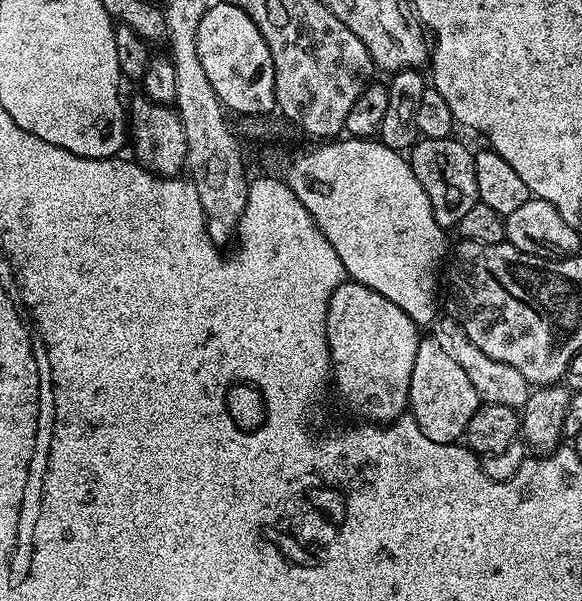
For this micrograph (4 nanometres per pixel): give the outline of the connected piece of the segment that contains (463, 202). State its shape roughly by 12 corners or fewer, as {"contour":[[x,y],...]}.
{"contour":[[417,139],[410,163],[434,218],[455,229],[480,199],[474,152]]}

